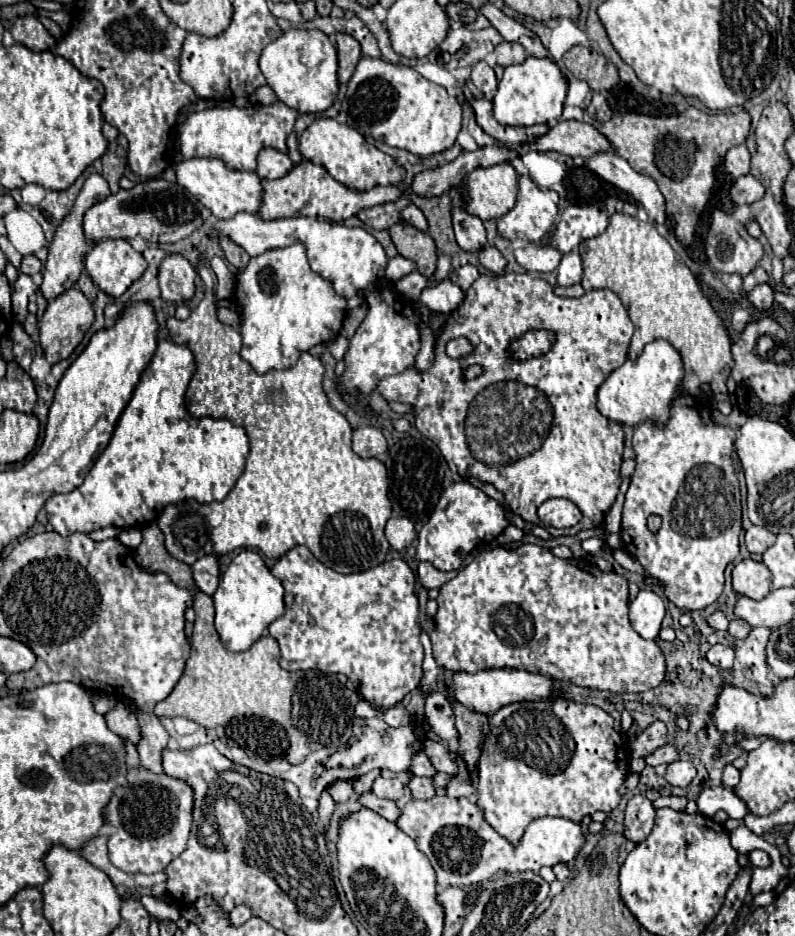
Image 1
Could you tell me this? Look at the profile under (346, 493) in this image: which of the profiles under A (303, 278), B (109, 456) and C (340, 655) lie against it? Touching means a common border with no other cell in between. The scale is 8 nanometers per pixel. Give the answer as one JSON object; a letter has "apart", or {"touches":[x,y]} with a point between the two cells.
{"A":{"touches":[251,365]},"B":{"touches":[203,417]},"C":{"touches":[328,566]}}

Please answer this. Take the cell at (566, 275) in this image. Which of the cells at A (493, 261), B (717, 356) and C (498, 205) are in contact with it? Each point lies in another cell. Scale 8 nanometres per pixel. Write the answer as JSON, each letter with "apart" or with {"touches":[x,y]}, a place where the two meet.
{"A":"apart","B":{"touches":[582,266]},"C":"apart"}

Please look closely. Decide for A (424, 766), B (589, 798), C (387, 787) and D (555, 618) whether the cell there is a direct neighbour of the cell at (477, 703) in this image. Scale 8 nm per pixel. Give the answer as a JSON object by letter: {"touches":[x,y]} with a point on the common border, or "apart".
{"A":"apart","B":{"touches":[521,700]},"C":"apart","D":{"touches":[507,667]}}

